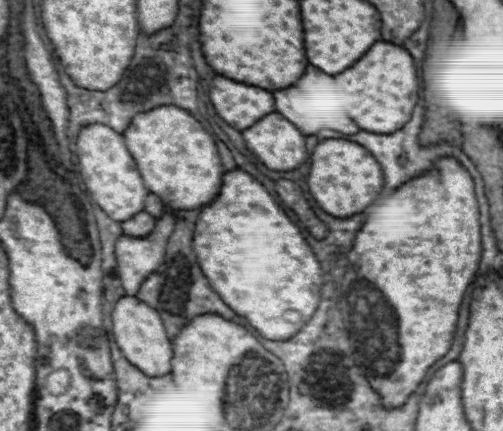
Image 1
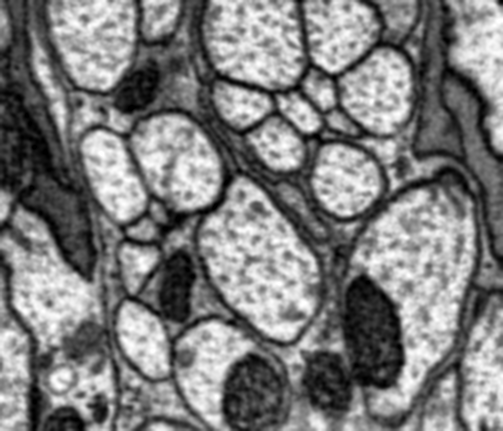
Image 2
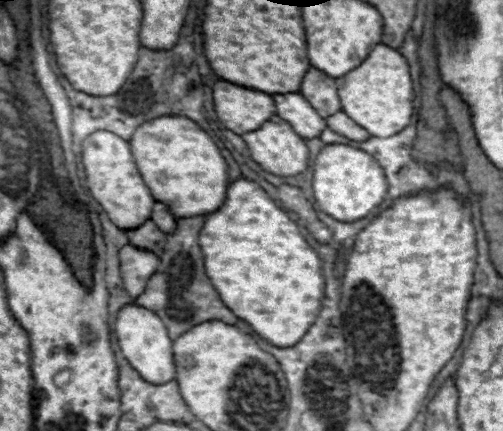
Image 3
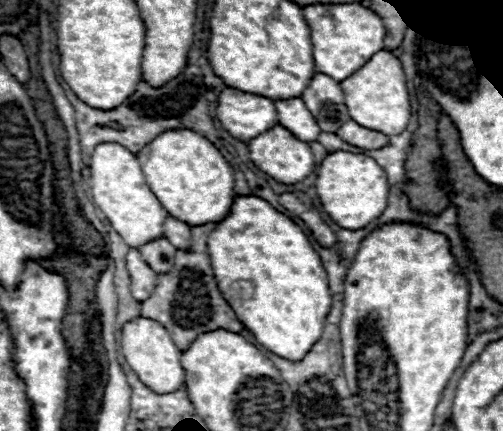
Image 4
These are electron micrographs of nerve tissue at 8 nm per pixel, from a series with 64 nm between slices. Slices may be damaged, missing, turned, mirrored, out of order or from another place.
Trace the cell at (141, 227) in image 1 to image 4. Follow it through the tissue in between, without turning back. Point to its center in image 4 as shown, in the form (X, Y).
(159, 253)

